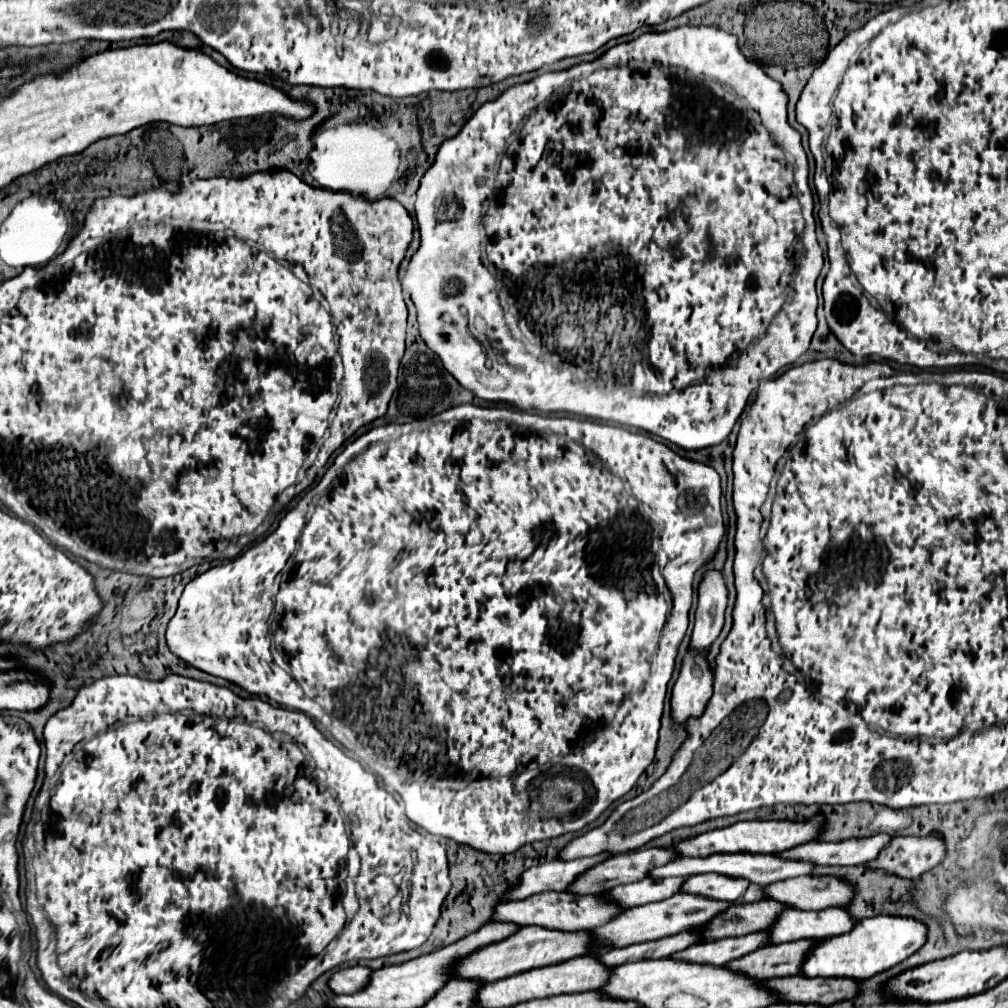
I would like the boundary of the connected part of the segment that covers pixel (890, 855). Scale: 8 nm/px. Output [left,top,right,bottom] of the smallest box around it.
[866,836,946,878]

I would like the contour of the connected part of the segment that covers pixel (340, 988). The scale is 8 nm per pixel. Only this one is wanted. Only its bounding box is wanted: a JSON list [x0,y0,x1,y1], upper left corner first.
[328,966,372,994]

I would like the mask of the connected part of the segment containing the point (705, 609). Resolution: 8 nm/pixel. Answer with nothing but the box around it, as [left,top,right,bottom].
[692,570,726,650]

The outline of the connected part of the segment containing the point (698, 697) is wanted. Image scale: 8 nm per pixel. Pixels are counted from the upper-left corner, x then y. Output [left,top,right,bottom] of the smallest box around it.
[672,648,712,724]

